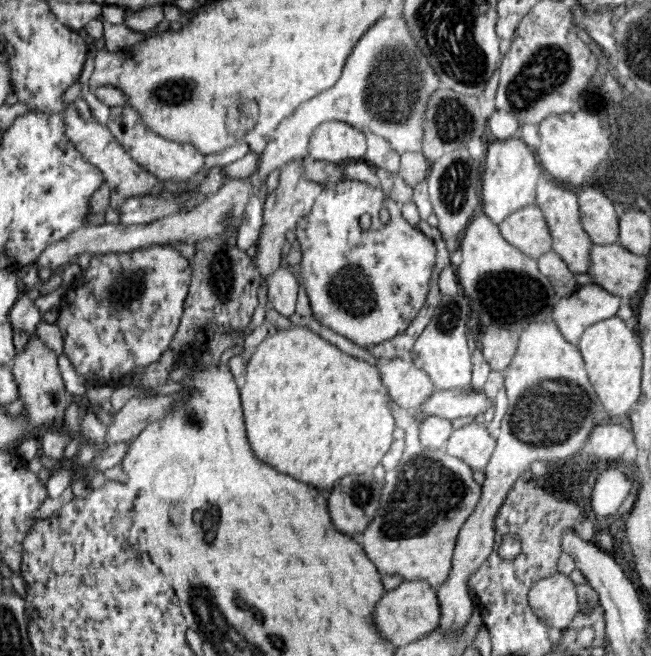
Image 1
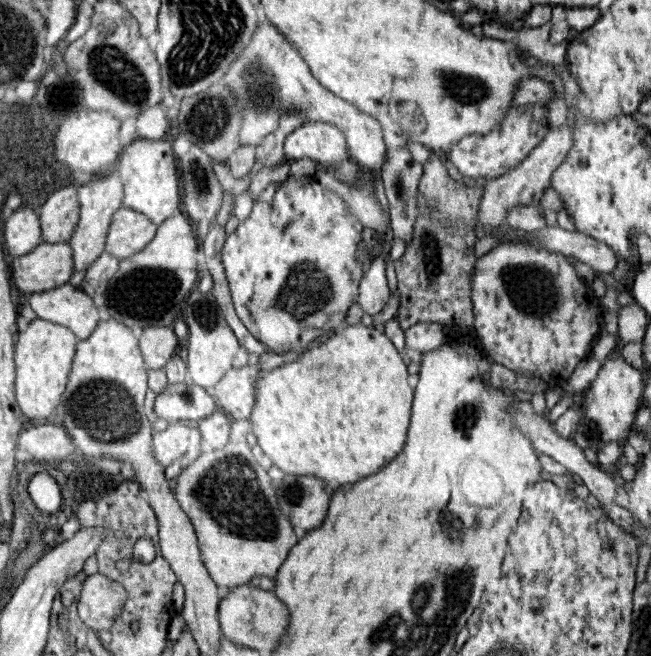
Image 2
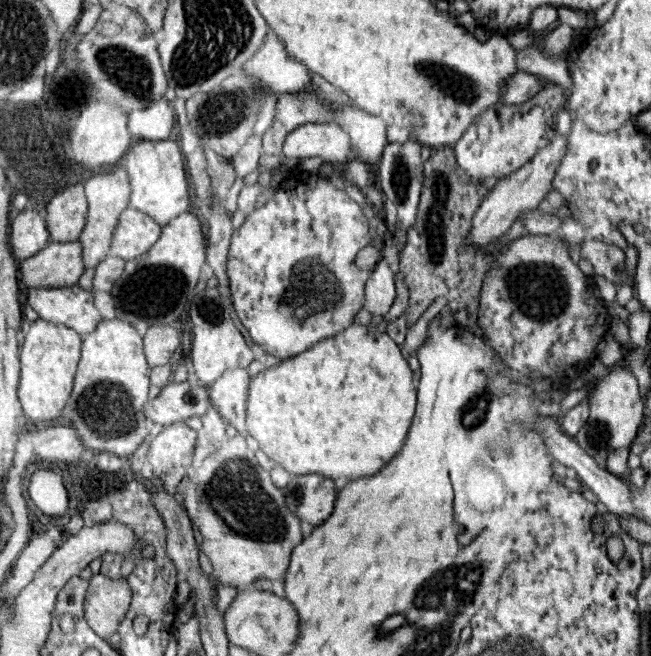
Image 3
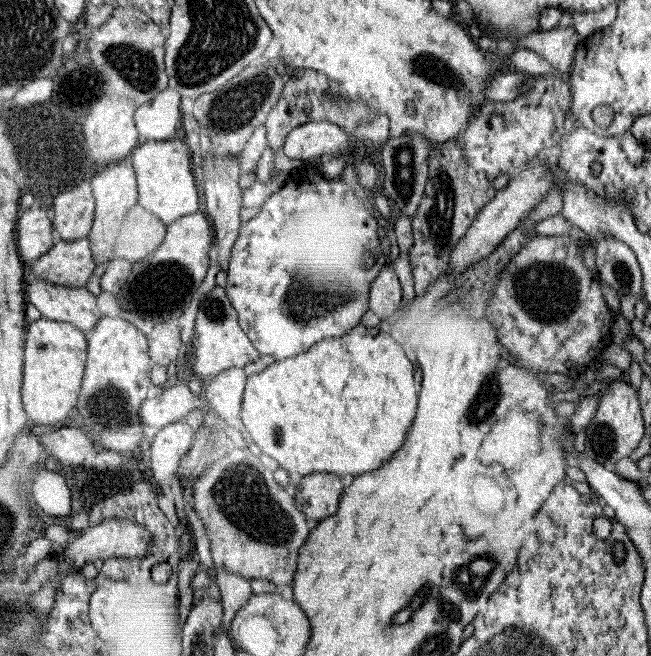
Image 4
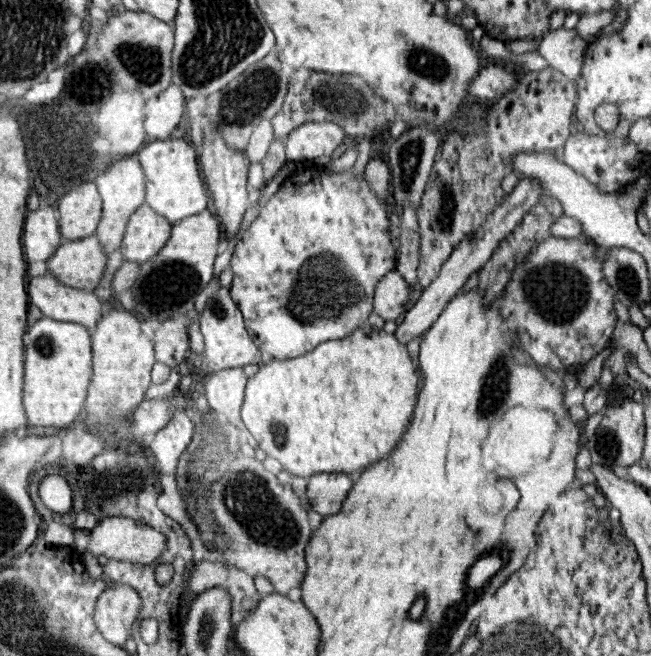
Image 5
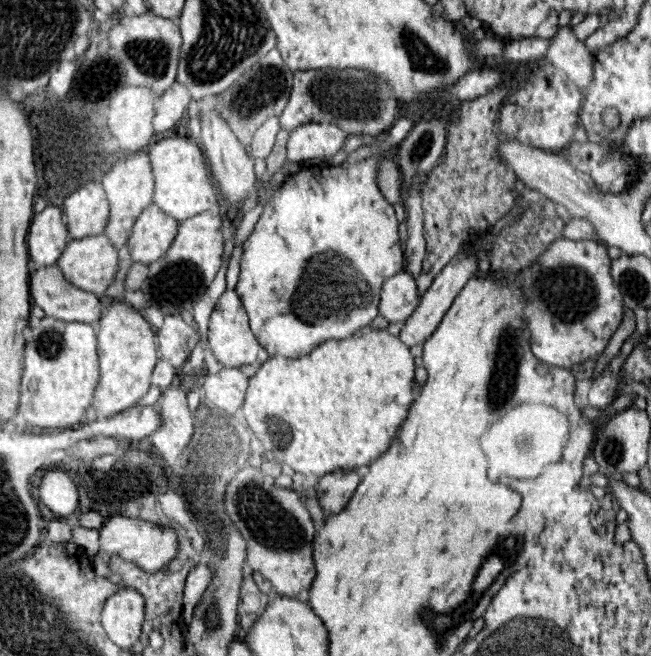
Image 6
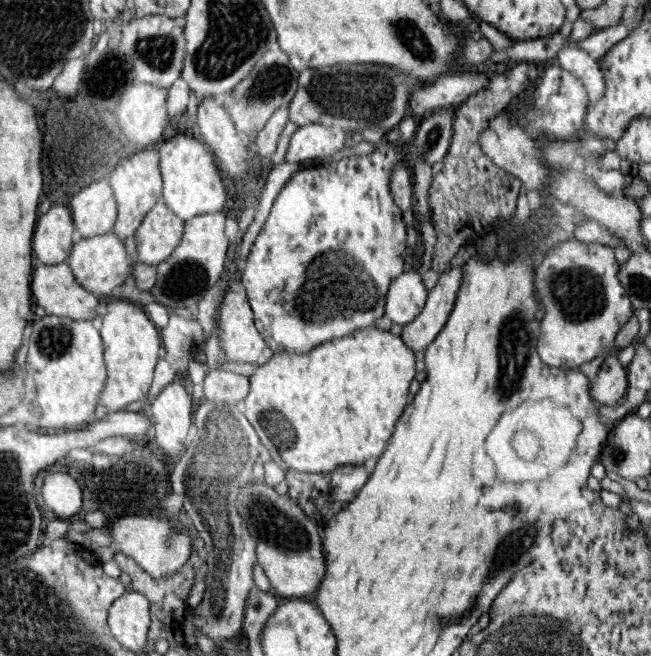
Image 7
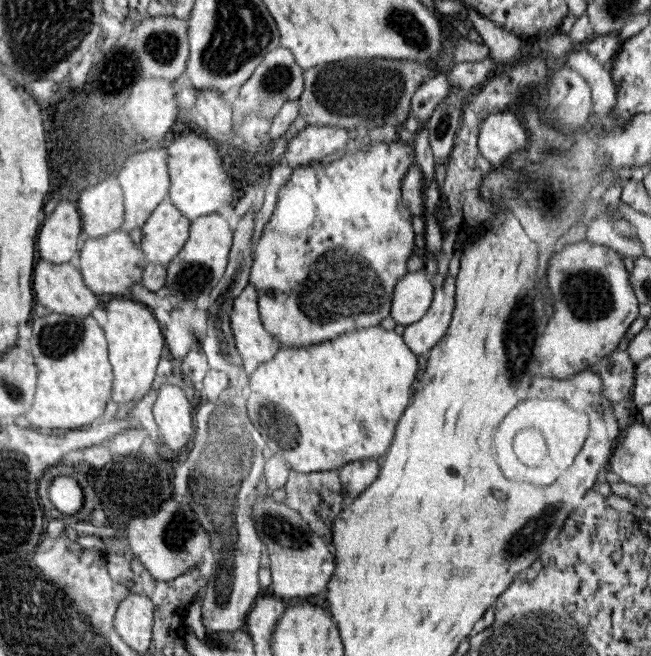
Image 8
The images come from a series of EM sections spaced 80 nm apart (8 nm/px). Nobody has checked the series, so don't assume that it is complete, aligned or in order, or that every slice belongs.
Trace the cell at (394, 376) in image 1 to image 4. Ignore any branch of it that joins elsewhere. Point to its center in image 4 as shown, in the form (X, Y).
(225, 393)

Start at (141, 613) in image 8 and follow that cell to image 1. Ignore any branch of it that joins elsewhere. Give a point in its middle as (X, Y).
(553, 599)

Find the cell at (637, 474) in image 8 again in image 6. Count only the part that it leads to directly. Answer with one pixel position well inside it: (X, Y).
(621, 446)

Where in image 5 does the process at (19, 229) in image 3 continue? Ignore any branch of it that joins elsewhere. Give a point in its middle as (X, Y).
(43, 232)

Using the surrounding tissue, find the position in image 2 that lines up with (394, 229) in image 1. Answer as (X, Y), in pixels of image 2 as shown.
(256, 229)

